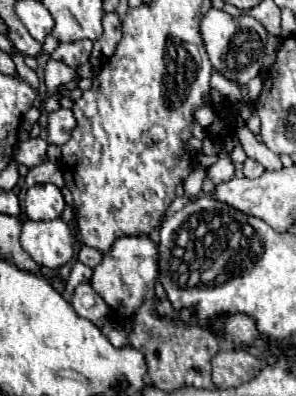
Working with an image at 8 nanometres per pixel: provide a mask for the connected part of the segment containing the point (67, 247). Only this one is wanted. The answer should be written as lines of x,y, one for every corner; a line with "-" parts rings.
25,220
21,228
23,250
45,268
59,268
73,258
73,234
69,226
57,220

